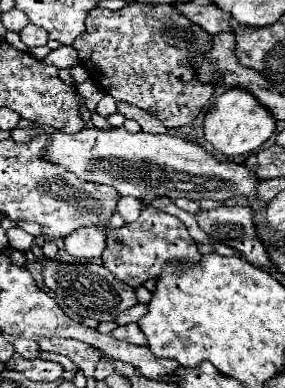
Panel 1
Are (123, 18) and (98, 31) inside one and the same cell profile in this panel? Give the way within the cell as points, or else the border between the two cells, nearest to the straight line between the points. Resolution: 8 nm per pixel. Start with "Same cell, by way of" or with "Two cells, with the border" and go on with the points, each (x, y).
Same cell, by way of (110, 23)

